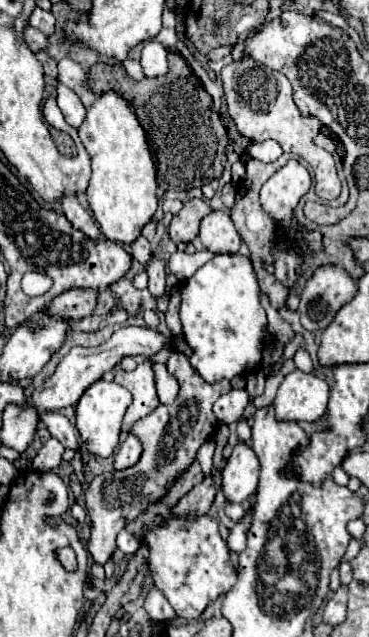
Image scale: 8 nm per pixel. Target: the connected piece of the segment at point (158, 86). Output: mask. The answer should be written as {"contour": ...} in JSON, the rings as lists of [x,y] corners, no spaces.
{"contour":[[[170,52],[168,62],[168,74],[144,78],[142,82],[134,82],[120,64],[96,64],[90,70],[88,86],[98,96],[108,90],[116,90],[132,102],[136,116],[148,134],[148,142],[156,158],[158,186],[162,190],[200,188],[204,184],[204,172],[209,181],[222,175],[226,161],[225,147],[230,142],[230,136],[220,118],[214,118],[212,122],[212,98],[202,88],[186,60],[178,52]]]}

